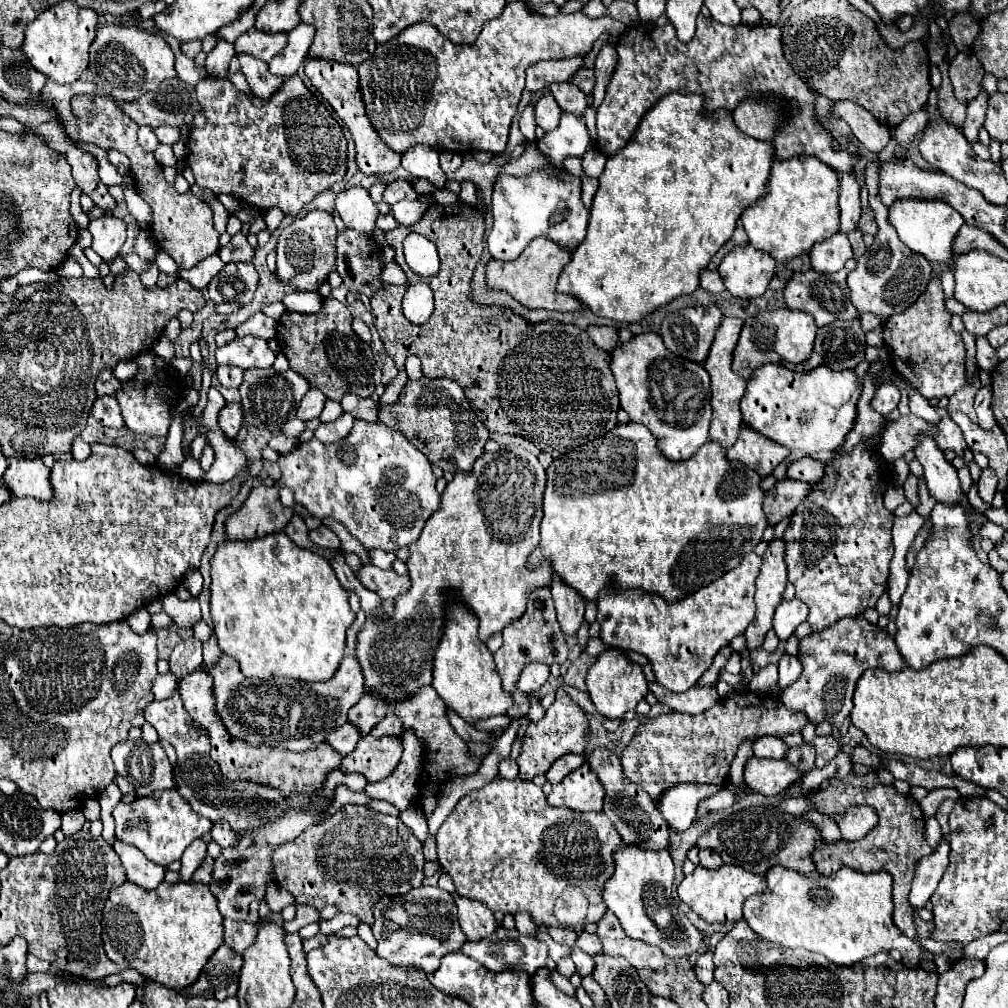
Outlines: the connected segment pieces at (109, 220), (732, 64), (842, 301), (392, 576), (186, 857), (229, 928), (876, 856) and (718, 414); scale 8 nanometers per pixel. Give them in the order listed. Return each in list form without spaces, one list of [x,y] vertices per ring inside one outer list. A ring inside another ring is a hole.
[[[106,214],[102,218],[94,218],[88,226],[92,234],[92,250],[98,252],[104,262],[110,262],[120,254],[120,248],[126,242],[126,222]]]
[[[700,14],[694,38],[690,42],[680,42],[670,24],[658,28],[656,24],[640,22],[620,36],[616,50],[618,66],[608,84],[606,98],[596,114],[596,144],[602,154],[612,156],[620,148],[624,148],[644,112],[650,110],[650,106],[654,106],[660,96],[666,96],[670,92],[690,94],[696,92],[698,86],[704,94],[706,110],[726,108],[732,112],[740,100],[764,94],[780,94],[798,102],[800,114],[788,120],[774,138],[776,158],[786,160],[792,156],[816,156],[838,172],[854,172],[852,144],[848,148],[842,146],[840,152],[832,150],[834,138],[816,122],[814,94],[786,62],[780,44],[780,30],[776,26],[724,26]]]
[[[850,260],[848,266],[842,272],[836,272],[836,274],[820,274],[816,270],[808,270],[808,272],[802,272],[802,274],[794,274],[788,280],[786,288],[784,288],[786,306],[790,310],[802,310],[802,312],[812,314],[814,320],[816,320],[816,326],[826,326],[826,324],[836,322],[836,320],[856,318],[858,312],[856,312],[856,308],[850,302],[850,290],[846,286],[846,276],[848,276],[848,272],[854,266],[856,266],[856,260]]]
[[[362,566],[358,580],[372,592],[376,592],[382,600],[396,600],[398,596],[410,590],[410,578],[398,576],[394,570],[380,570],[376,566]]]
[[[198,838],[198,840],[194,840],[194,842],[190,844],[190,848],[186,848],[186,852],[182,854],[182,870],[180,870],[182,880],[190,880],[190,878],[192,878],[196,866],[202,864],[204,856],[206,856],[206,842],[202,842],[202,840]]]
[[[224,920],[224,944],[242,954],[252,942],[254,942],[254,934],[256,934],[256,924],[248,924],[248,922],[238,922],[238,920]]]
[[[870,772],[864,778],[848,776],[844,780],[832,780],[828,788],[810,792],[808,796],[810,796],[812,810],[816,810],[820,814],[826,814],[830,818],[842,816],[848,808],[860,806],[860,804],[870,806],[870,808],[876,810],[880,820],[862,840],[854,840],[854,842],[850,842],[850,840],[824,842],[822,840],[818,844],[818,848],[810,854],[810,858],[816,866],[816,872],[820,872],[822,876],[830,876],[832,872],[840,870],[842,866],[854,868],[858,872],[884,870],[884,872],[892,874],[892,878],[894,878],[894,922],[908,938],[912,938],[916,944],[920,944],[914,914],[912,914],[912,906],[908,902],[908,892],[910,892],[910,884],[912,884],[914,866],[916,866],[918,858],[930,854],[930,850],[932,850],[932,846],[928,846],[928,842],[924,840],[924,814],[920,810],[920,804],[912,796],[908,798],[904,794],[898,794],[892,786],[880,784],[880,780],[876,778],[874,772]]]
[[[724,317],[716,336],[714,336],[710,354],[704,362],[704,368],[708,370],[710,380],[712,380],[712,400],[710,400],[710,404],[712,404],[712,414],[714,416],[712,416],[712,424],[710,424],[710,440],[720,442],[722,448],[730,448],[736,442],[740,422],[742,422],[742,414],[740,414],[738,404],[740,404],[740,398],[746,390],[748,380],[732,370],[732,354],[734,354],[734,346],[738,344],[742,326],[744,326],[744,322],[740,318]]]

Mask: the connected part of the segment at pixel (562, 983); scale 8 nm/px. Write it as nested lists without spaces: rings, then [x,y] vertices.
[[[552,970],[552,980],[554,980],[554,984],[556,984],[558,990],[562,990],[564,994],[568,994],[570,998],[576,998],[576,988],[570,984],[570,980],[566,976],[562,976],[556,970]]]

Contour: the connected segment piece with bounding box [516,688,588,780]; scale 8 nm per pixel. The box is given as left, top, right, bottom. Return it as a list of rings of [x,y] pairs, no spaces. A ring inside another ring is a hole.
[[[564,688],[556,690],[556,698],[552,702],[552,706],[546,710],[546,716],[542,720],[530,722],[528,732],[524,736],[522,742],[522,752],[520,758],[516,760],[520,766],[520,778],[522,780],[532,780],[536,774],[546,774],[548,768],[552,766],[552,762],[558,756],[564,754],[582,754],[586,750],[586,736],[588,736],[588,716],[582,710],[580,704],[576,704],[566,692]]]

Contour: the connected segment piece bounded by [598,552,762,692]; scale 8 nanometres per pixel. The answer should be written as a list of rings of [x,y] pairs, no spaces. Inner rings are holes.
[[[750,552],[734,570],[710,586],[672,604],[654,592],[604,588],[598,594],[600,638],[606,646],[630,648],[644,654],[652,664],[656,682],[672,692],[684,692],[712,666],[716,652],[730,644],[734,636],[744,634],[746,626],[754,620],[754,580],[760,568],[762,558]]]

